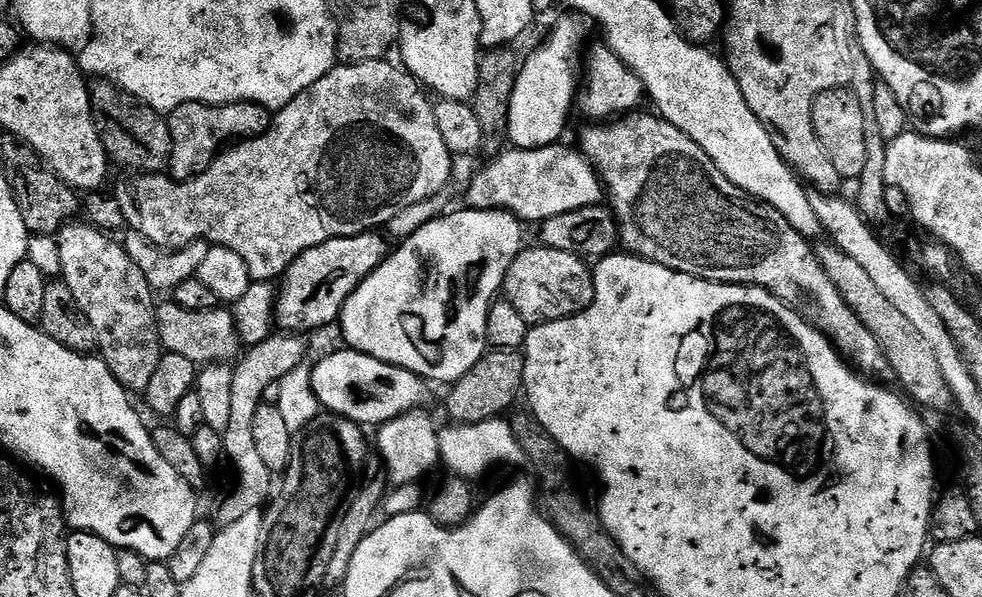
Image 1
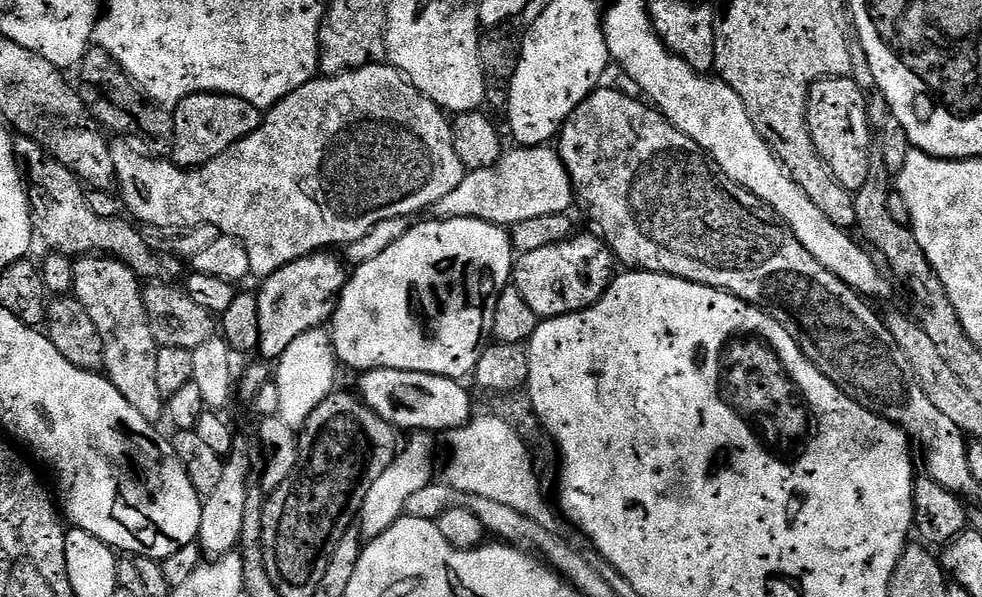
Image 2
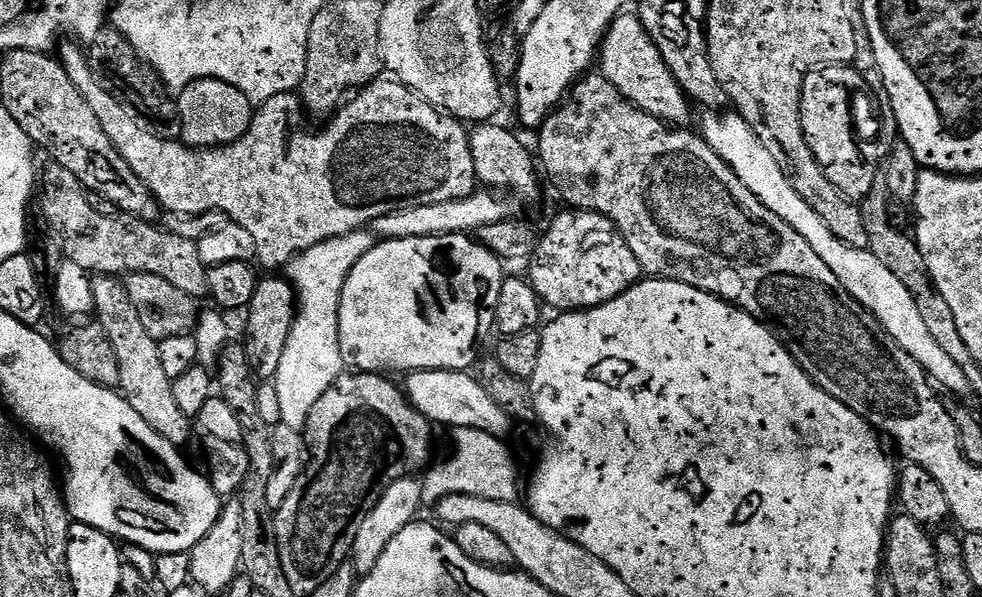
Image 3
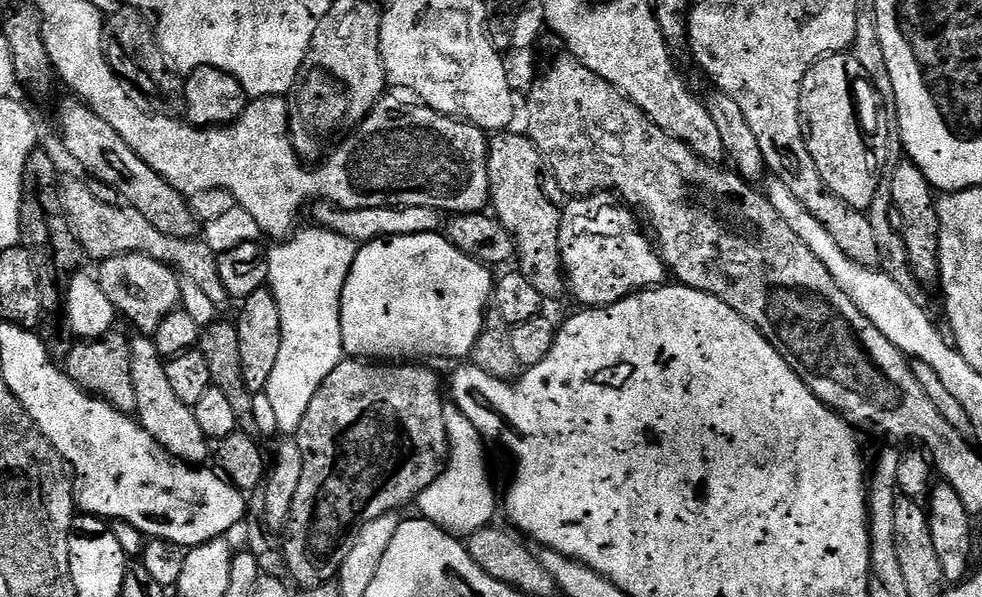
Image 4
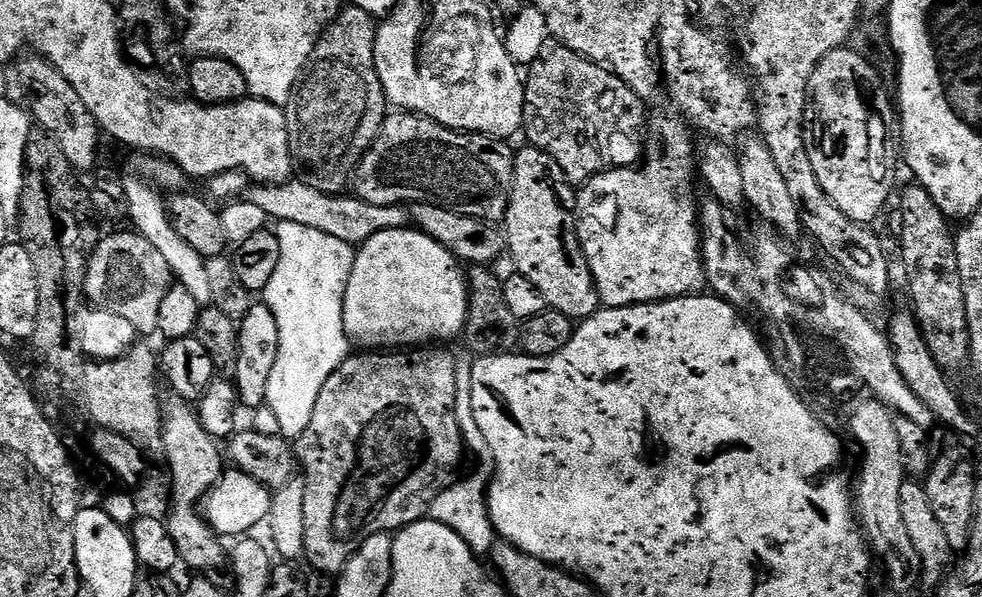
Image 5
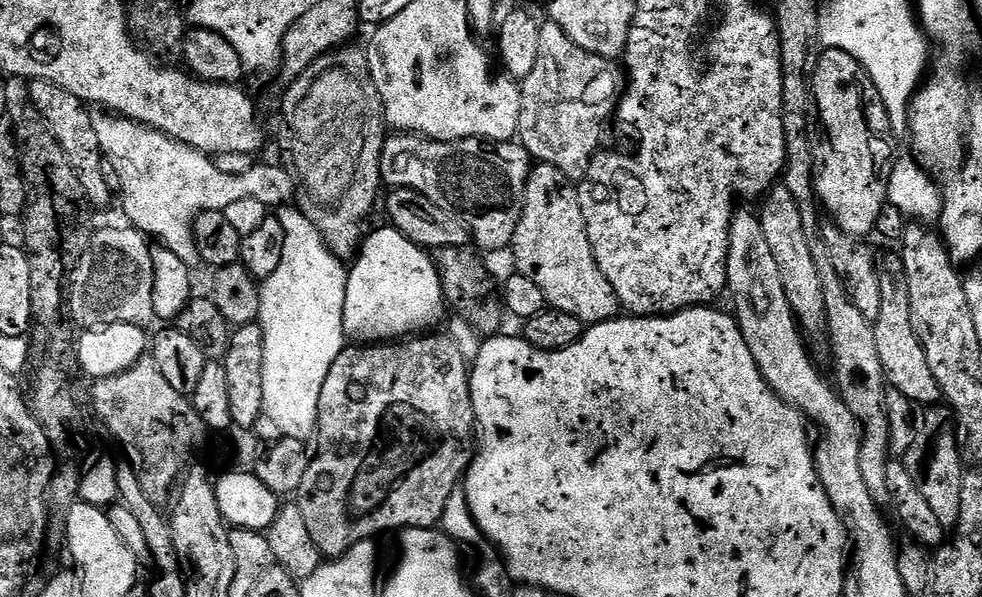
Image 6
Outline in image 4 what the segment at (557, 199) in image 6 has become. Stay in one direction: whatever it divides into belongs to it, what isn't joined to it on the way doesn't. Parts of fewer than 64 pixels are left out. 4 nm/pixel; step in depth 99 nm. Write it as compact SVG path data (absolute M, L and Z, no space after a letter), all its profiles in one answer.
M505 131L489 139L488 173L492 184L490 204L493 213L516 243L519 272L545 300L558 298L568 290L560 252L562 216L546 196L541 182L549 172L547 159L527 135Z

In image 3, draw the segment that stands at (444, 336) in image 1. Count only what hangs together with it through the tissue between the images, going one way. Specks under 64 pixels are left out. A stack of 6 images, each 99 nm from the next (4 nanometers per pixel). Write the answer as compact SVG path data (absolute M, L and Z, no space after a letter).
M468 234L454 236L427 236L426 238L402 238L401 240L384 240L378 242L350 270L344 283L340 299L340 349L345 365L358 372L375 372L377 374L396 374L392 372L416 372L422 374L426 370L438 370L441 374L460 372L477 363L476 343L480 340L480 311L485 308L484 320L488 326L495 325L494 309L498 306L498 290L502 290L502 282L506 275L505 265L479 239Z

